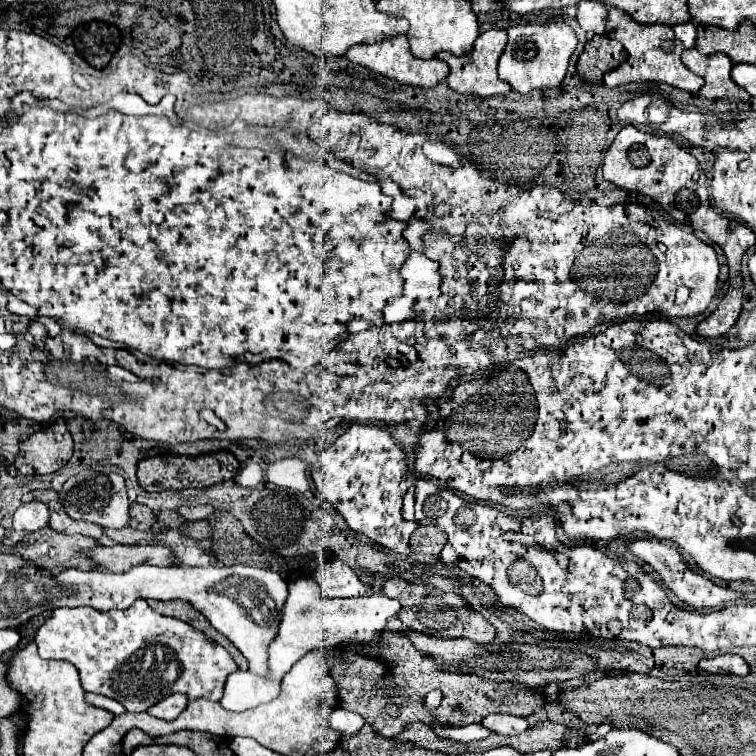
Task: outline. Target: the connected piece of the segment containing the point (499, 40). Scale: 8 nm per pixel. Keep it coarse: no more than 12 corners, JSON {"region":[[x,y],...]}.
{"region":[[489,29],[475,39],[473,51],[449,65],[453,91],[479,97],[509,93],[497,77],[507,33]]}

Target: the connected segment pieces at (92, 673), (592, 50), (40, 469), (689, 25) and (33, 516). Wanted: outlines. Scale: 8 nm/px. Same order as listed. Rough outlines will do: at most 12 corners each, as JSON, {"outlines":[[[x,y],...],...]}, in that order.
{"outlines":[[[143,599],[55,609],[35,643],[127,711],[219,701],[237,663]],[[593,35],[579,55],[581,79],[601,83],[625,61],[625,49]],[[65,421],[19,445],[15,467],[59,471],[73,453]],[[693,21],[675,25],[675,37],[685,47],[695,43]],[[29,501],[13,513],[13,529],[37,531],[49,523],[45,503]]]}

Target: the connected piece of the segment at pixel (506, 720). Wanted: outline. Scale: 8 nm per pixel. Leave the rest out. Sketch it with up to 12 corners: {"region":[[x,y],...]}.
{"region":[[489,715],[481,723],[499,735],[519,735],[527,719]]}

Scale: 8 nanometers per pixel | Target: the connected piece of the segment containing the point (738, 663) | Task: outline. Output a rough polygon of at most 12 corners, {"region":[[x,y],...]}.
{"region":[[739,655],[701,659],[709,673],[747,675],[749,665]]}

